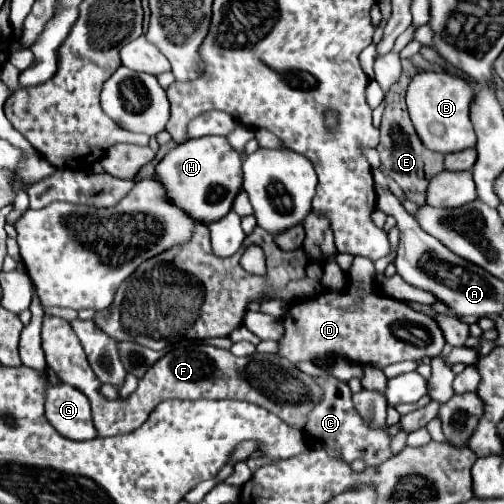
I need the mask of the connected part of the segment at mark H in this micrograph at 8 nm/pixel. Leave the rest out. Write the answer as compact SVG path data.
M199 137L199 139L189 139L177 147L173 147L155 167L155 179L163 185L167 199L179 207L187 217L191 217L197 223L209 225L213 221L219 221L233 205L235 195L241 189L243 183L243 173L241 173L241 159L239 153L229 145L227 137Z

